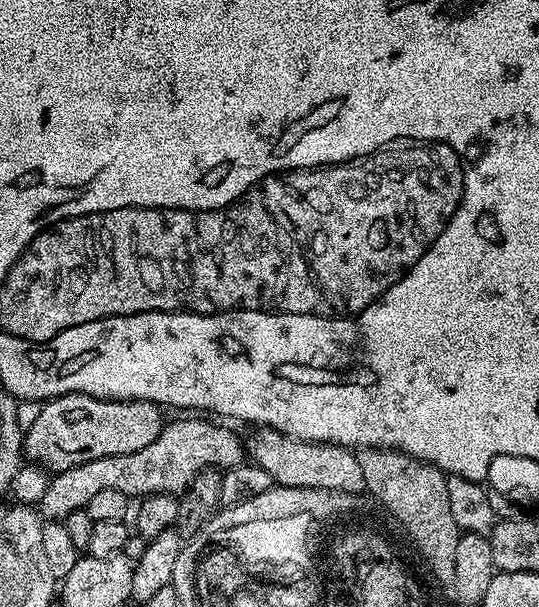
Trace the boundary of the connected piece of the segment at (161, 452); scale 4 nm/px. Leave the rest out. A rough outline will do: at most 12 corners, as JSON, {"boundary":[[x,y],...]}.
{"boundary":[[168,422],[135,453],[50,478],[39,511],[64,521],[103,489],[177,495],[246,462],[233,431]]}

